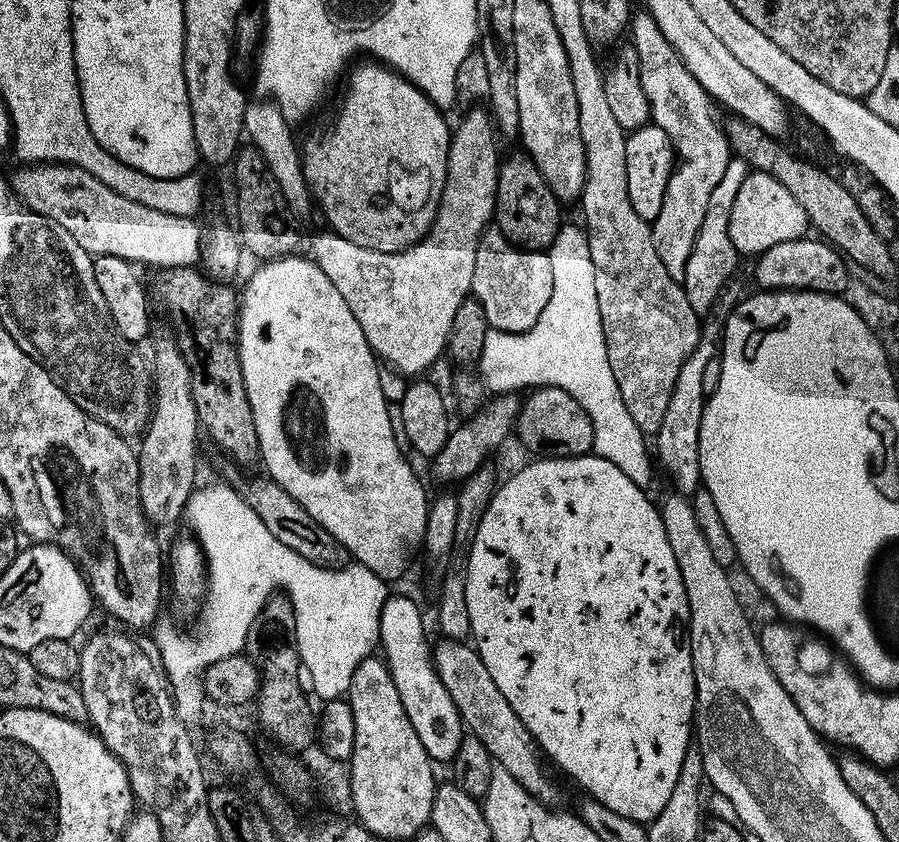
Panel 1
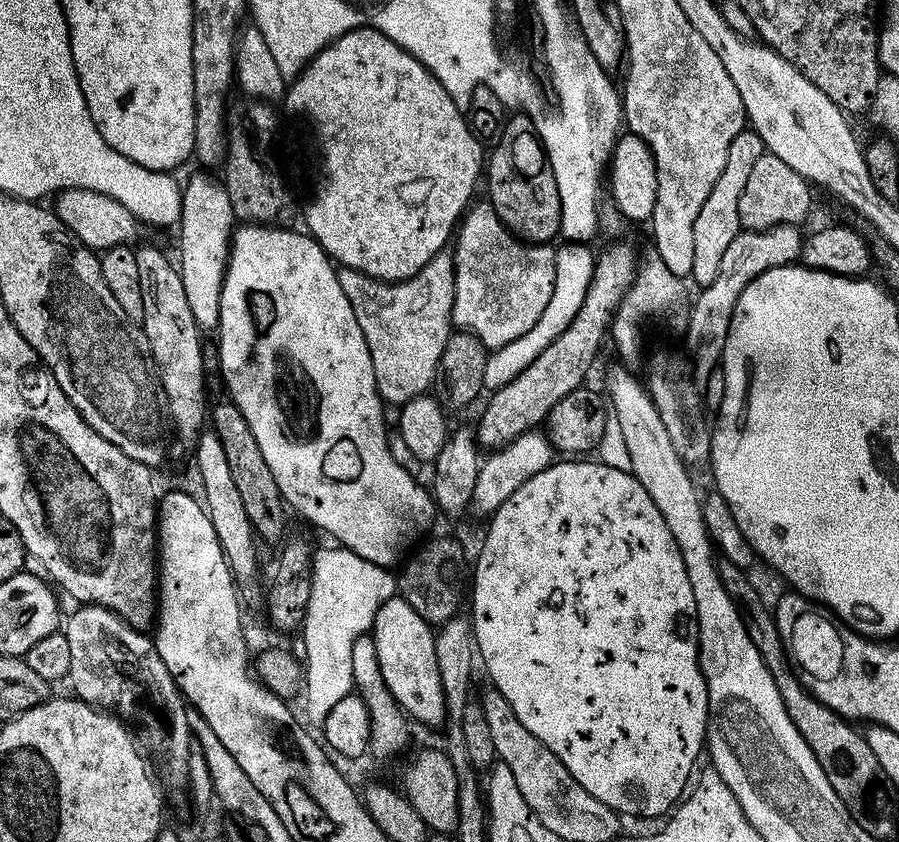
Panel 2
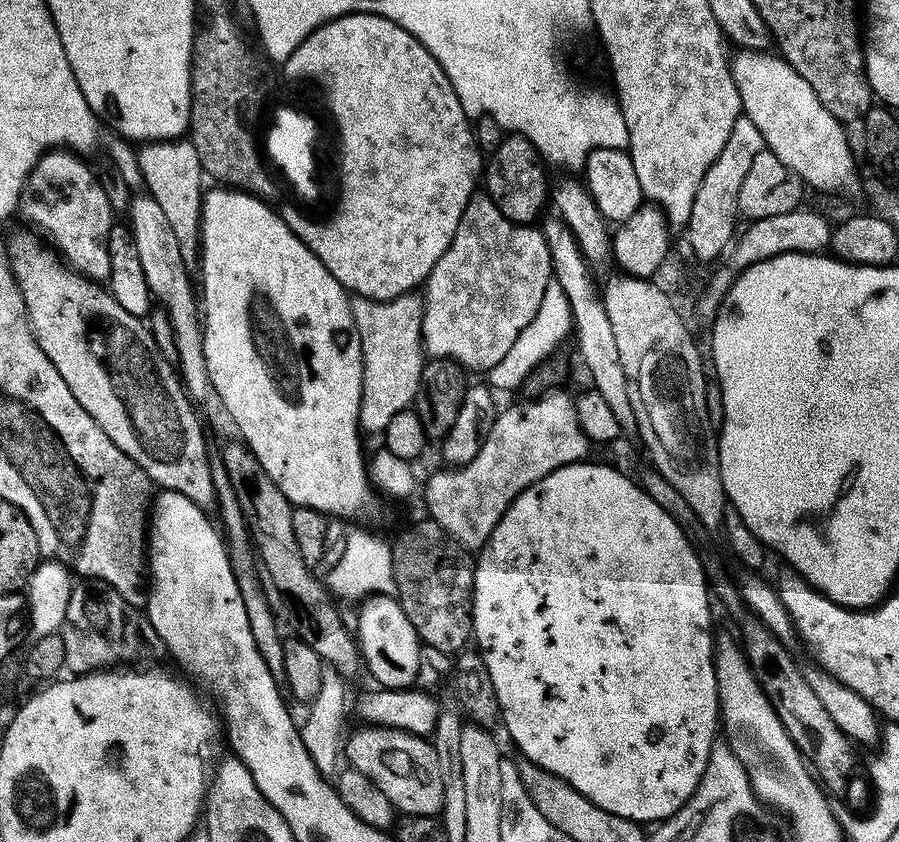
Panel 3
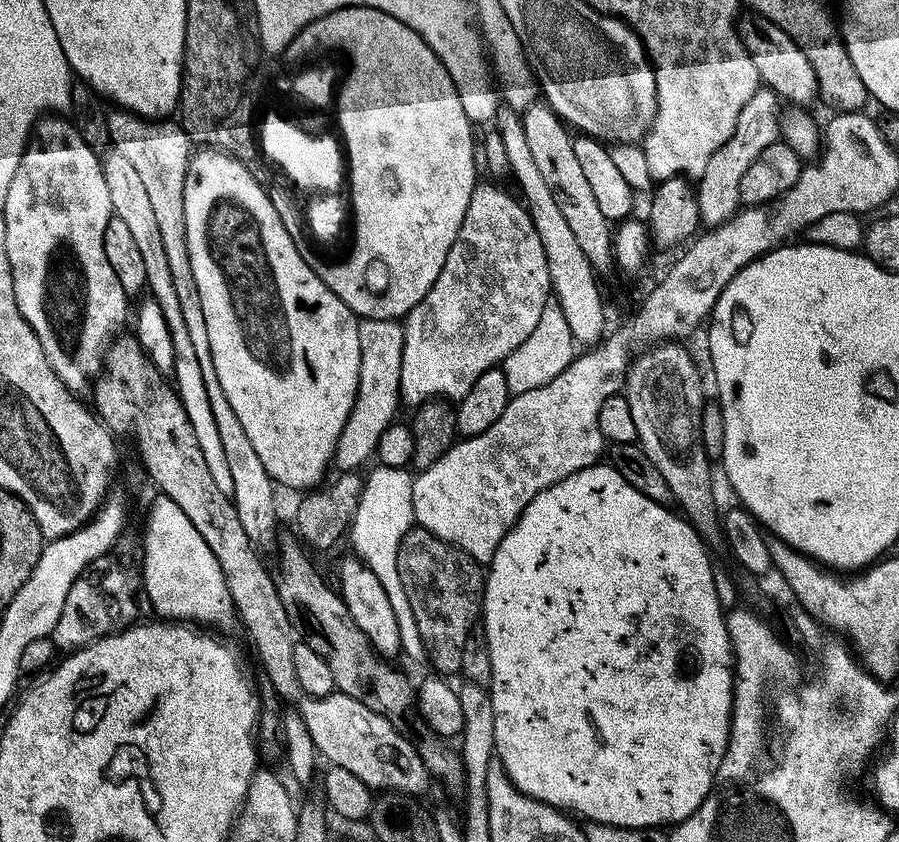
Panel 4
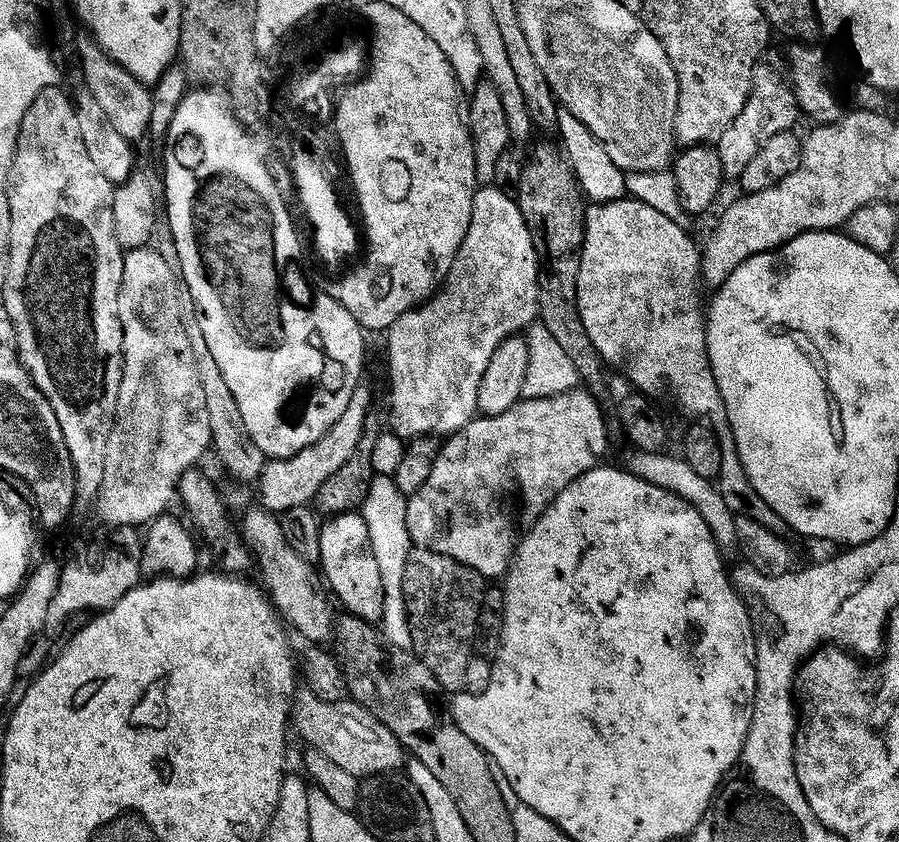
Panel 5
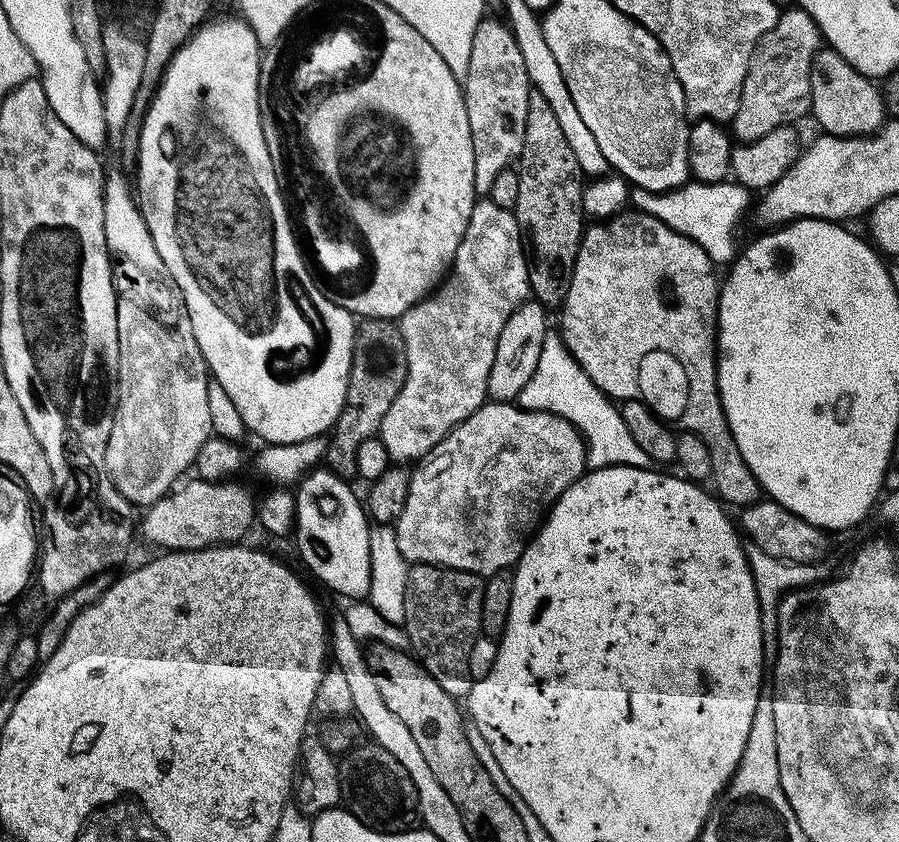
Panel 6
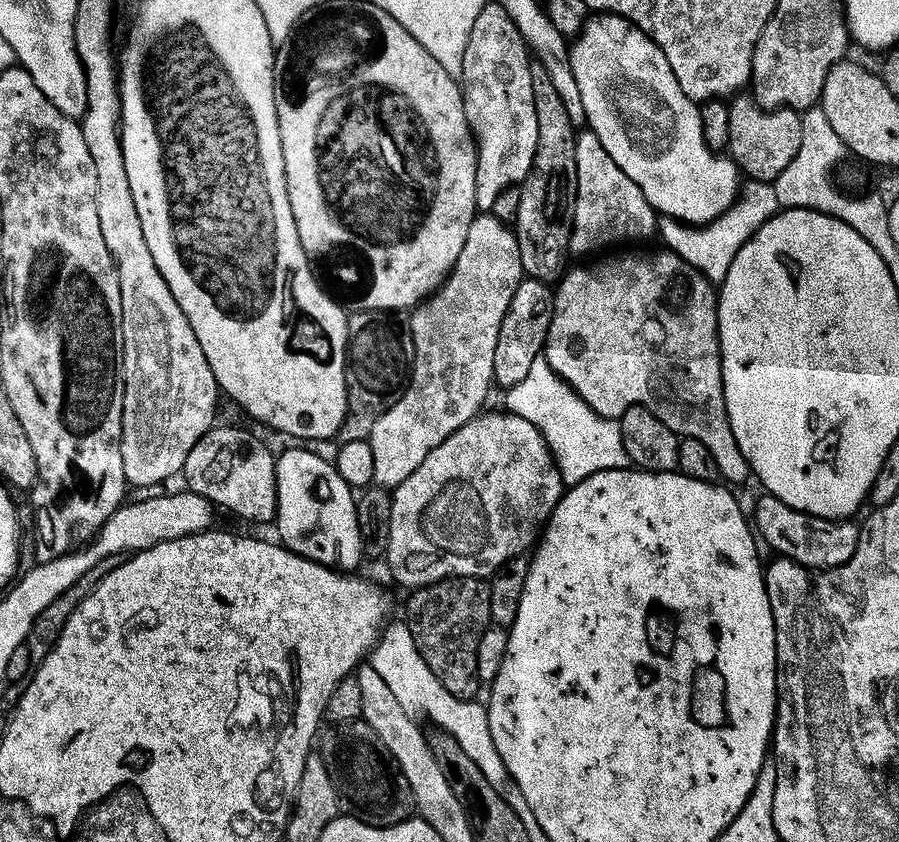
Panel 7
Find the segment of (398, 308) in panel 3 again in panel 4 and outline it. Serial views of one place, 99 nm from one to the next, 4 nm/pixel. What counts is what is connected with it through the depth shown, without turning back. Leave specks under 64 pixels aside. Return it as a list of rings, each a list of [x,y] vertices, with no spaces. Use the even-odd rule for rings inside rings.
[[[361,319],[358,326],[358,390],[356,401],[342,426],[342,434],[336,443],[334,464],[340,472],[363,469],[368,459],[376,456],[376,447],[382,432],[397,419],[396,407],[401,407],[400,379],[402,378],[402,342],[404,325],[400,320]]]

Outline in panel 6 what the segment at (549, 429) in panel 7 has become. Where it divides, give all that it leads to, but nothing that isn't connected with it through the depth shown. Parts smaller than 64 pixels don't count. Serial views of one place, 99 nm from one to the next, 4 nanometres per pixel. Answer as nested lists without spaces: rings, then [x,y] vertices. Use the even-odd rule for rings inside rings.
[[[550,330],[546,334],[546,342],[542,342],[542,354],[538,354],[538,370],[534,370],[534,378],[526,382],[526,390],[522,390],[518,401],[519,407],[529,408],[532,412],[549,412],[569,420],[584,438],[584,446],[588,449],[589,469],[609,468],[615,464],[625,464],[635,468],[652,468],[653,460],[646,450],[634,442],[626,422],[622,422],[619,407],[578,366],[578,362],[568,352],[564,339],[559,331]]]

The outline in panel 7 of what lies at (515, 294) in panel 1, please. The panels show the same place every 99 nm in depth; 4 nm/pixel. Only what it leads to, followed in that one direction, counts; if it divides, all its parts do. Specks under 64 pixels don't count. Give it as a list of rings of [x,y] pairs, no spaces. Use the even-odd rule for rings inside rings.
[[[476,215],[470,222],[470,231],[466,233],[462,254],[458,254],[458,262],[454,262],[444,283],[411,309],[410,323],[416,358],[412,362],[408,389],[402,398],[398,398],[398,402],[394,402],[394,406],[390,406],[390,410],[386,410],[386,414],[382,414],[382,418],[378,418],[367,438],[374,458],[373,481],[384,489],[391,490],[406,482],[406,478],[410,478],[410,474],[422,466],[422,458],[426,458],[434,446],[446,442],[454,430],[466,426],[466,422],[479,416],[485,407],[484,399],[488,391],[494,388],[492,375],[498,330],[502,326],[502,318],[506,318],[514,290],[518,290],[521,280],[526,276],[519,260],[518,242],[513,233],[508,230],[504,232],[504,228],[505,221],[497,216]]]

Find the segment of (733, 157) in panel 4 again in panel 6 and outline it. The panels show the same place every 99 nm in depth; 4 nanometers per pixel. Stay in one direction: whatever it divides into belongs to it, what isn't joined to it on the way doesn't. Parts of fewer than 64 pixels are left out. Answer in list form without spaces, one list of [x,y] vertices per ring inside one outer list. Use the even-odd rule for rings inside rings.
[[[795,6],[781,11],[780,20],[758,42],[754,54],[750,58],[750,66],[746,70],[746,82],[742,86],[742,98],[738,102],[738,110],[730,122],[730,132],[737,141],[747,142],[762,138],[762,134],[770,134],[770,130],[778,130],[795,125],[795,120],[807,117],[812,111],[810,98],[810,66],[812,57],[822,47],[822,37],[814,18]]]

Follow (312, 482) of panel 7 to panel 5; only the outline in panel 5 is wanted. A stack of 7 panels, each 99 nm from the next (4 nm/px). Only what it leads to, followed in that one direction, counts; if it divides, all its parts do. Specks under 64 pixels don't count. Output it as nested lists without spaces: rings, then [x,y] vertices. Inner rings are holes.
[[[352,511],[329,515],[320,524],[320,538],[321,556],[318,568],[331,595],[344,603],[345,613],[357,616],[359,620],[379,621],[384,597],[382,574],[378,574],[378,562],[374,562],[370,534],[361,513]]]

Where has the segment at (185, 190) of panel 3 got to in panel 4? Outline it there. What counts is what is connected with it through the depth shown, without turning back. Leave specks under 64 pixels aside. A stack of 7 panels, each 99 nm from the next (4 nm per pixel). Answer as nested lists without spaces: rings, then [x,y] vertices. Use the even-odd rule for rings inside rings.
[[[112,110],[107,113],[109,122],[109,138],[111,147],[122,150],[125,158],[130,158],[136,173],[146,186],[146,195],[150,197],[150,203],[154,210],[154,219],[158,222],[158,231],[162,234],[162,246],[166,246],[166,262],[170,265],[170,278],[174,286],[174,294],[178,294],[178,306],[182,309],[182,318],[186,321],[186,330],[190,334],[190,342],[194,342],[194,350],[198,354],[198,366],[202,366],[202,382],[206,382],[206,394],[210,397],[210,410],[214,414],[214,422],[218,425],[218,434],[222,438],[222,447],[226,450],[226,459],[230,465],[230,475],[234,478],[234,494],[232,499],[238,510],[238,518],[242,522],[242,530],[250,538],[250,542],[257,546],[263,546],[277,539],[276,528],[276,496],[272,493],[274,481],[268,475],[266,466],[262,466],[262,458],[251,444],[246,434],[242,421],[238,414],[234,414],[230,402],[226,399],[226,393],[222,390],[222,382],[218,382],[218,374],[214,370],[214,358],[210,354],[210,338],[206,334],[206,317],[202,315],[202,298],[198,294],[198,282],[194,282],[194,270],[190,267],[190,253],[186,250],[186,205],[182,198],[184,183],[186,182],[186,170],[190,155],[194,150],[193,141],[184,130],[184,125],[172,118],[145,118],[127,110]]]

